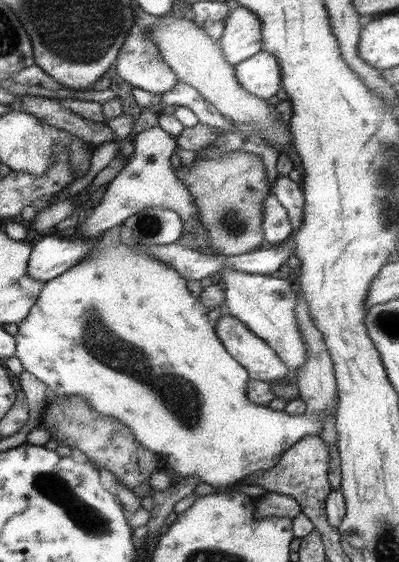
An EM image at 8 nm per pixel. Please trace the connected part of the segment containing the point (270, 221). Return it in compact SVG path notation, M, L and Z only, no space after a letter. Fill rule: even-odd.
M269 191L264 200L263 216L264 237L268 243L282 243L289 238L294 229L288 212L272 191Z

